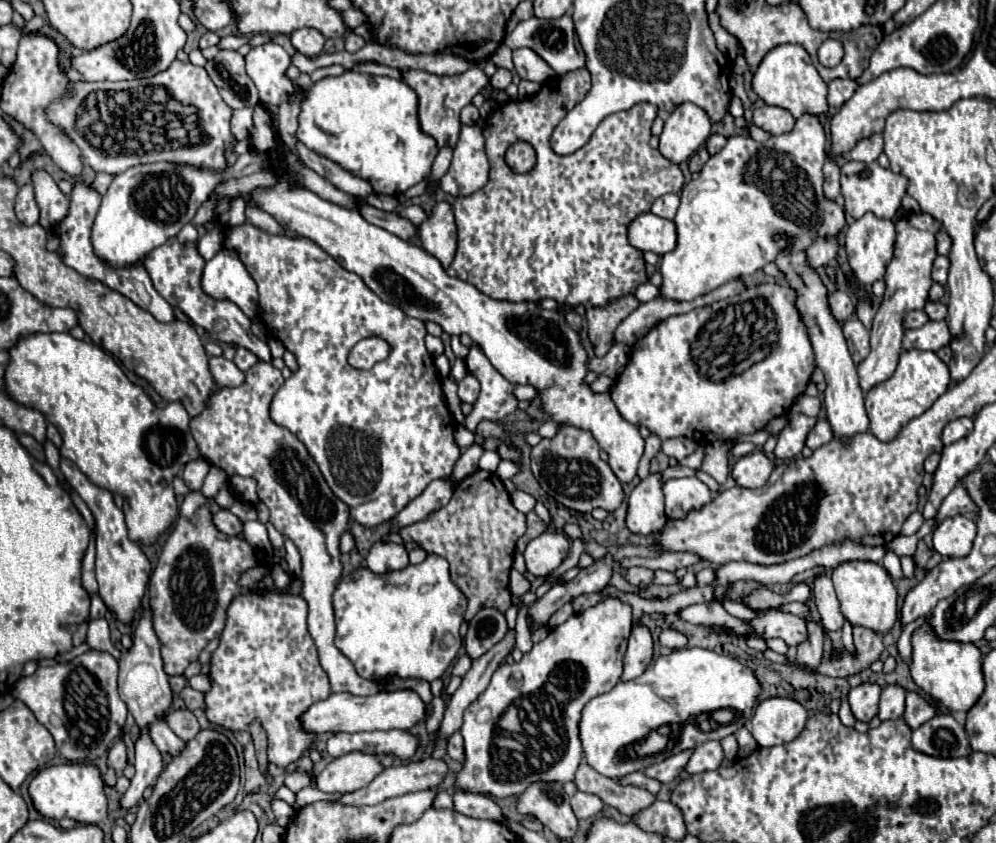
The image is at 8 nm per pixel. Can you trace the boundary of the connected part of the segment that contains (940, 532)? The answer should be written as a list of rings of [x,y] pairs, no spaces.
[[[952,516],[934,530],[934,550],[944,558],[968,556],[974,538],[976,524],[966,516]]]

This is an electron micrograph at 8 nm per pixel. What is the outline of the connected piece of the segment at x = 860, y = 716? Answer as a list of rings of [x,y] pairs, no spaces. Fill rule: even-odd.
[[[860,684],[850,690],[848,702],[852,708],[852,714],[860,722],[870,722],[878,714],[878,700],[880,700],[880,686],[878,684]]]

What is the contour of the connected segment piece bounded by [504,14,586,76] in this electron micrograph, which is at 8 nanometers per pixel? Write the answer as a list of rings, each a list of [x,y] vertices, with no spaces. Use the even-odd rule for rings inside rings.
[[[564,14],[562,18],[556,20],[540,20],[540,18],[530,18],[526,22],[520,22],[504,40],[504,44],[508,48],[532,48],[540,58],[544,58],[548,62],[548,66],[556,72],[556,76],[564,76],[568,72],[574,72],[576,68],[584,68],[586,66],[586,54],[584,50],[578,46],[576,40],[576,30],[574,30],[574,22],[570,14]]]

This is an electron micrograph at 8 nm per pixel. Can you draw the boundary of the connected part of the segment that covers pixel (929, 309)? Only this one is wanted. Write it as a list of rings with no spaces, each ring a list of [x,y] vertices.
[[[928,300],[926,306],[924,306],[924,312],[928,314],[930,320],[944,320],[946,314],[948,314],[948,306],[944,306],[942,302],[932,302],[932,300]]]

